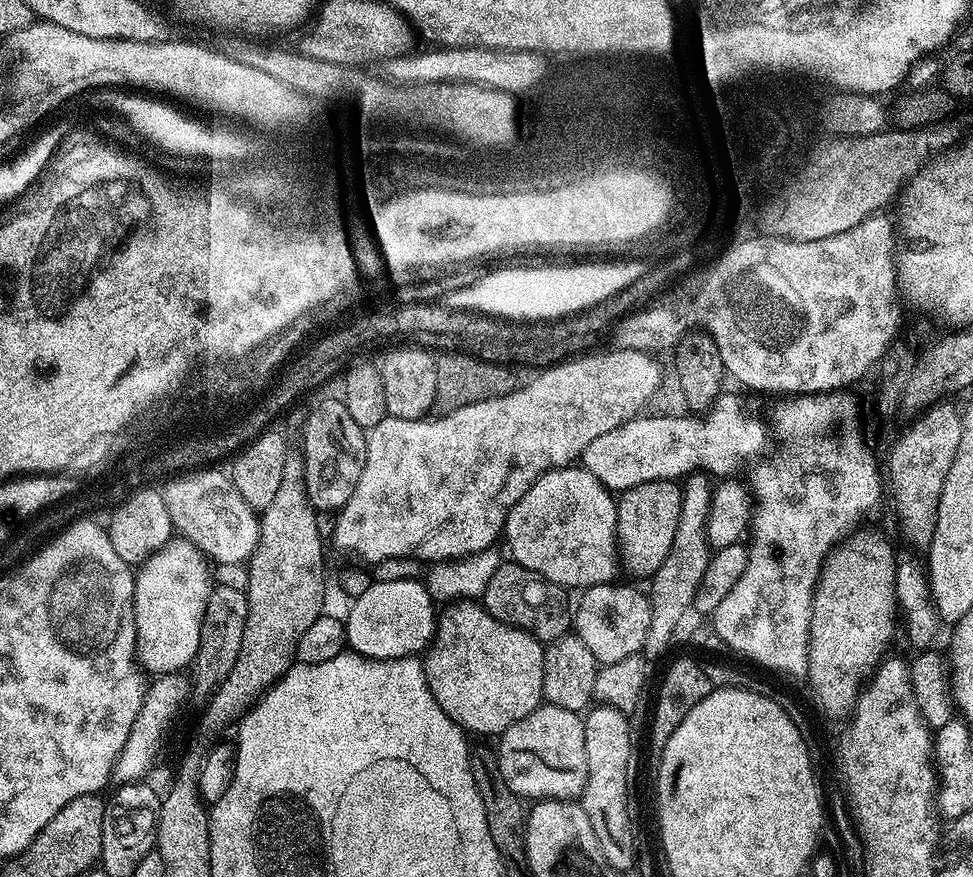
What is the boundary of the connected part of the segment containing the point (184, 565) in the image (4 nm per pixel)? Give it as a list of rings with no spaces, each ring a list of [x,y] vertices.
[[[170,542],[163,551],[139,565],[135,573],[137,655],[141,665],[152,674],[180,672],[195,661],[202,614],[208,593],[214,587],[214,580],[208,577],[208,557],[190,543],[176,543]]]

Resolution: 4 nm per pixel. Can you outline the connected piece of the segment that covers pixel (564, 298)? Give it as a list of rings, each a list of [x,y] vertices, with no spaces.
[[[640,260],[491,269],[486,272],[486,280],[478,276],[478,286],[447,291],[444,304],[452,312],[470,311],[508,322],[554,322],[601,304],[647,273],[648,266]]]

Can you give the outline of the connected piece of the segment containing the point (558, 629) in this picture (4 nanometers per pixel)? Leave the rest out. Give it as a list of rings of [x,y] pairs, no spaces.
[[[502,562],[486,585],[482,607],[498,622],[522,628],[541,642],[551,642],[573,627],[574,612],[568,596],[559,584],[543,580],[534,570],[526,570],[515,562]]]

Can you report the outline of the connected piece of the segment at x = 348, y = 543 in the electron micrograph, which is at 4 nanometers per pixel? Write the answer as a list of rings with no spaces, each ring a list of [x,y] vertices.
[[[613,347],[612,352],[604,352],[605,350],[597,350],[586,356],[577,356],[575,360],[562,360],[552,365],[551,368],[545,368],[543,370],[537,371],[536,376],[533,378],[529,384],[521,383],[515,390],[510,394],[506,394],[502,398],[490,398],[486,402],[474,402],[470,406],[462,406],[458,410],[453,412],[446,412],[443,414],[433,415],[431,418],[425,418],[423,420],[413,420],[408,416],[389,416],[385,415],[382,422],[378,422],[378,426],[367,429],[366,435],[368,441],[366,442],[366,466],[362,466],[362,478],[358,478],[358,486],[354,486],[354,494],[350,494],[350,498],[344,503],[343,508],[339,509],[338,515],[335,517],[335,528],[331,539],[336,542],[337,546],[341,548],[344,552],[349,552],[352,556],[357,556],[360,560],[365,560],[368,564],[380,564],[383,560],[404,560],[407,556],[413,556],[416,560],[428,560],[427,562],[439,562],[439,561],[452,561],[458,560],[461,557],[466,557],[468,555],[473,555],[478,551],[486,551],[491,549],[496,543],[495,540],[499,541],[501,539],[504,530],[504,520],[508,516],[508,511],[514,507],[518,502],[518,498],[522,498],[522,494],[526,494],[526,490],[530,490],[530,486],[534,486],[534,482],[542,475],[543,472],[549,472],[555,468],[567,468],[573,462],[579,461],[583,452],[590,444],[594,442],[594,438],[598,438],[601,434],[607,434],[609,430],[614,430],[614,426],[622,426],[622,422],[627,420],[633,420],[635,416],[638,415],[638,410],[656,391],[660,388],[660,364],[655,355],[646,352],[635,352],[634,350],[622,350],[621,348]]]

